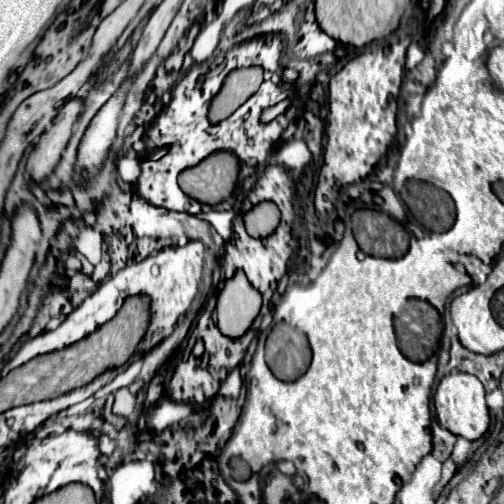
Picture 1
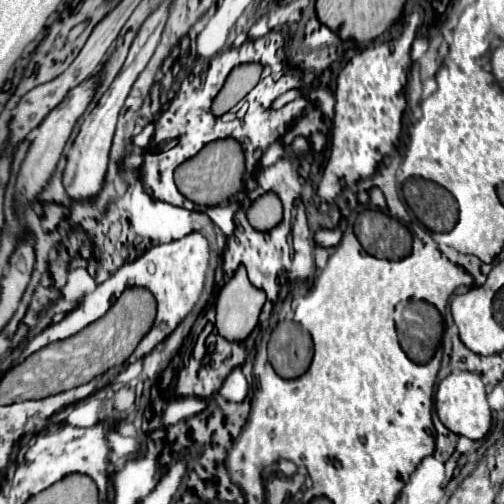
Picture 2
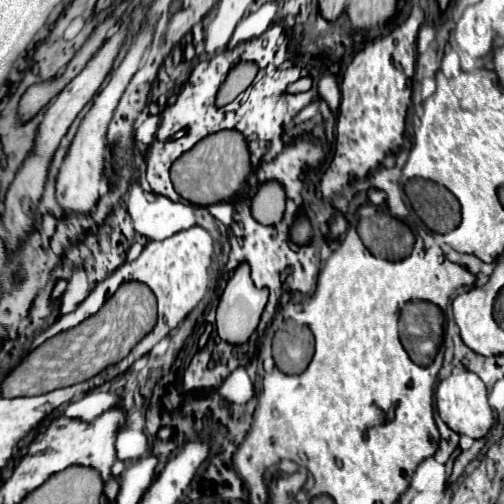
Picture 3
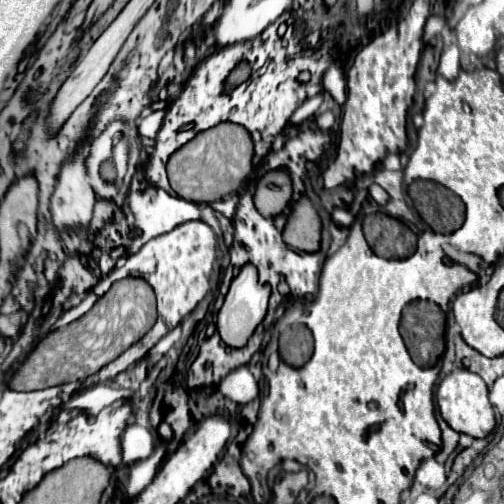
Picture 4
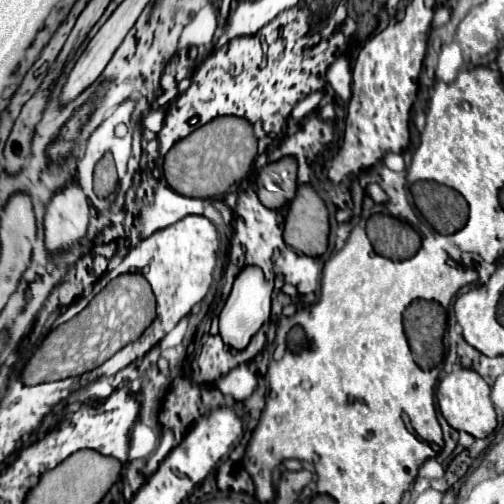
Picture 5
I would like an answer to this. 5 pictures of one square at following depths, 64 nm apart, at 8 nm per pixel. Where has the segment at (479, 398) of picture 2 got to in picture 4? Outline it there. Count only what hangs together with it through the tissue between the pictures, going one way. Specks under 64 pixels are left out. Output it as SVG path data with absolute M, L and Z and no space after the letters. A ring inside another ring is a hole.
M456 368L448 376L444 376L444 380L436 390L436 404L446 424L460 434L468 434L472 438L486 438L496 426L494 410L488 402L488 388L484 380L478 374L468 372L466 368Z

